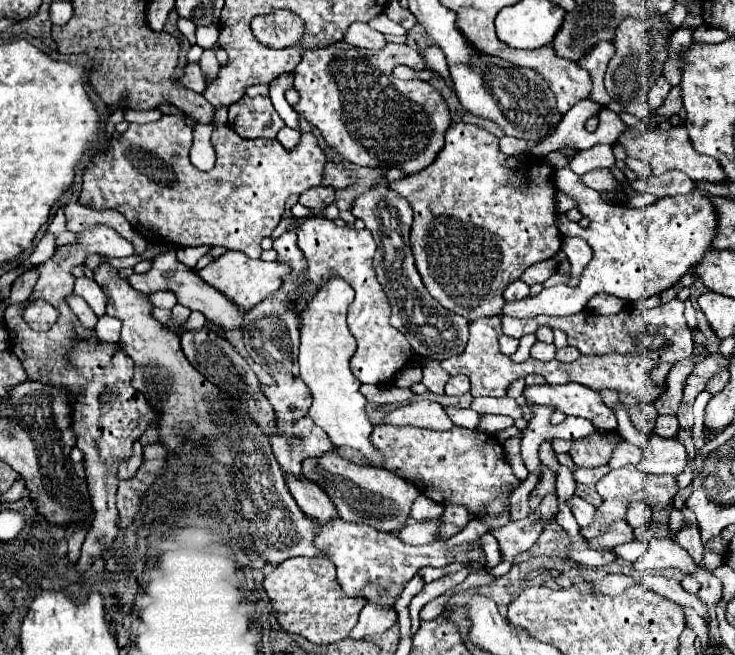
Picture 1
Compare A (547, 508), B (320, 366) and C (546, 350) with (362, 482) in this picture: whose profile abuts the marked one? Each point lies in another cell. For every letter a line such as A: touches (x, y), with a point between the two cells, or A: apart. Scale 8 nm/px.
A: apart
B: touches (373, 465)
C: apart

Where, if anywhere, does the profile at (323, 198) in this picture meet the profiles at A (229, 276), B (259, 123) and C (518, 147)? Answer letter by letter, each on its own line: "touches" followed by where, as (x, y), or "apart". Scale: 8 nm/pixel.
A: apart
B: apart
C: apart

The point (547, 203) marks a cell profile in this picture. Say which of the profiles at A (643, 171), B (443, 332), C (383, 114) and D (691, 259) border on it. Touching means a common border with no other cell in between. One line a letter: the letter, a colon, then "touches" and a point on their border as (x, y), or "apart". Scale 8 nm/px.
A: apart
B: touches (414, 257)
C: touches (436, 155)
D: touches (558, 227)

